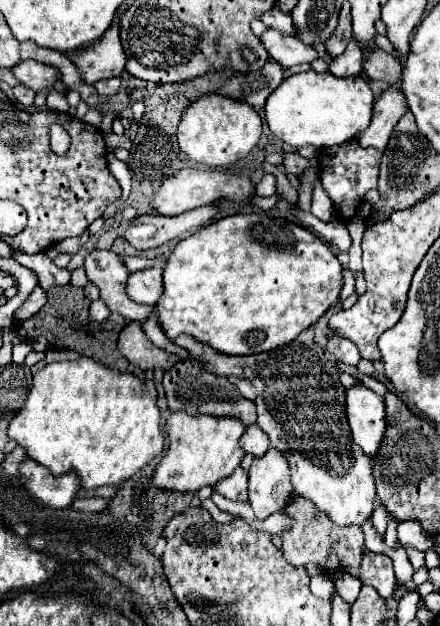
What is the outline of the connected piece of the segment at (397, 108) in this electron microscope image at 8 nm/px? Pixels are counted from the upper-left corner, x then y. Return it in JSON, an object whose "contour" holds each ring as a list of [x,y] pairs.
{"contour":[[[390,90],[382,92],[374,102],[370,126],[362,134],[358,134],[356,140],[360,142],[360,146],[372,146],[376,150],[384,150],[392,134],[392,128],[408,110],[410,108],[406,104],[404,92],[390,92]]]}

